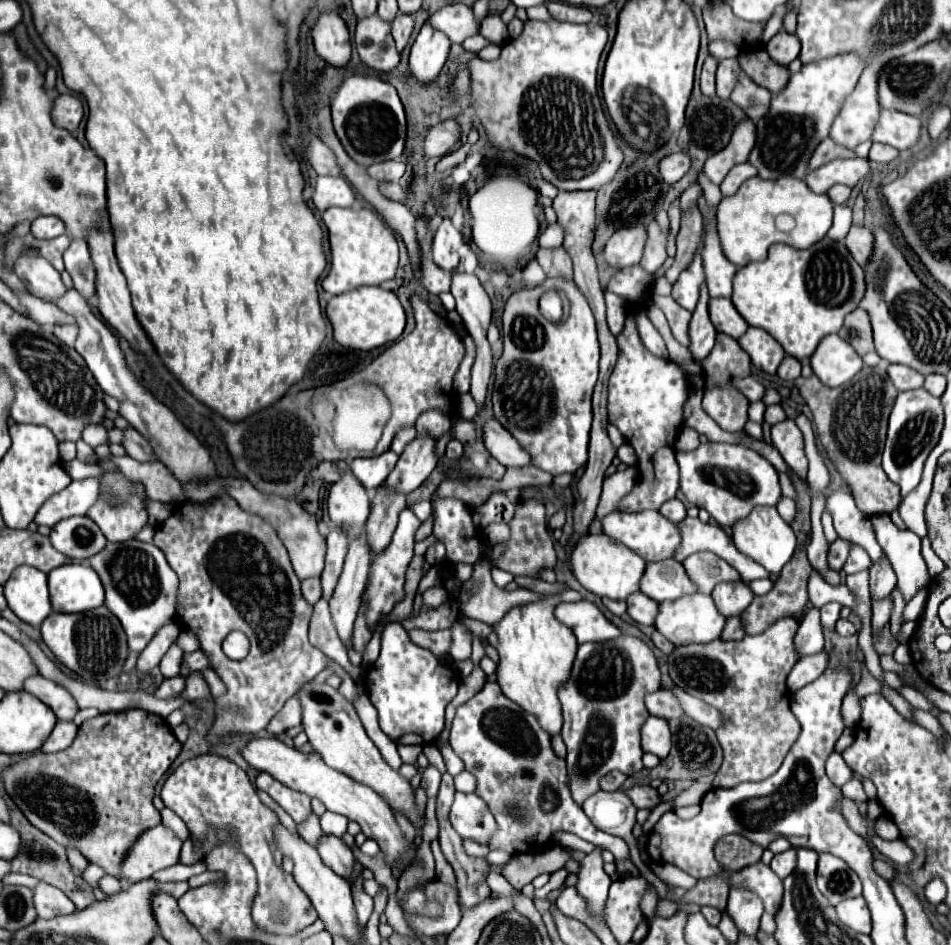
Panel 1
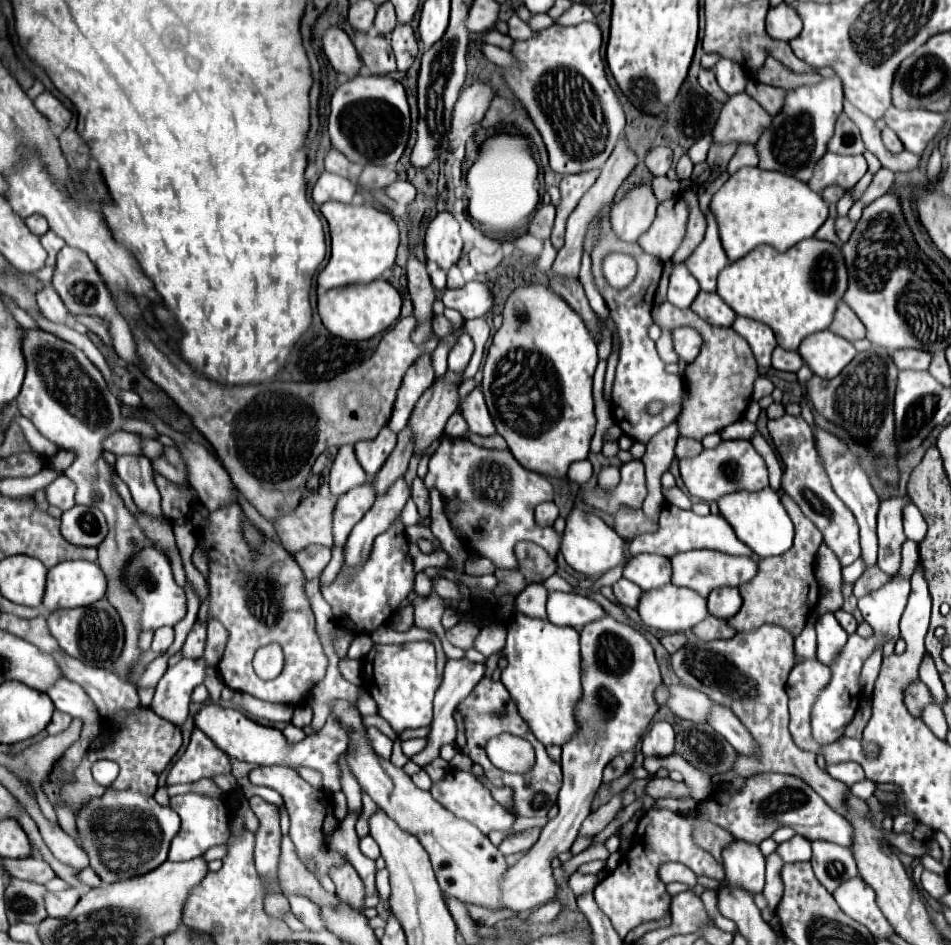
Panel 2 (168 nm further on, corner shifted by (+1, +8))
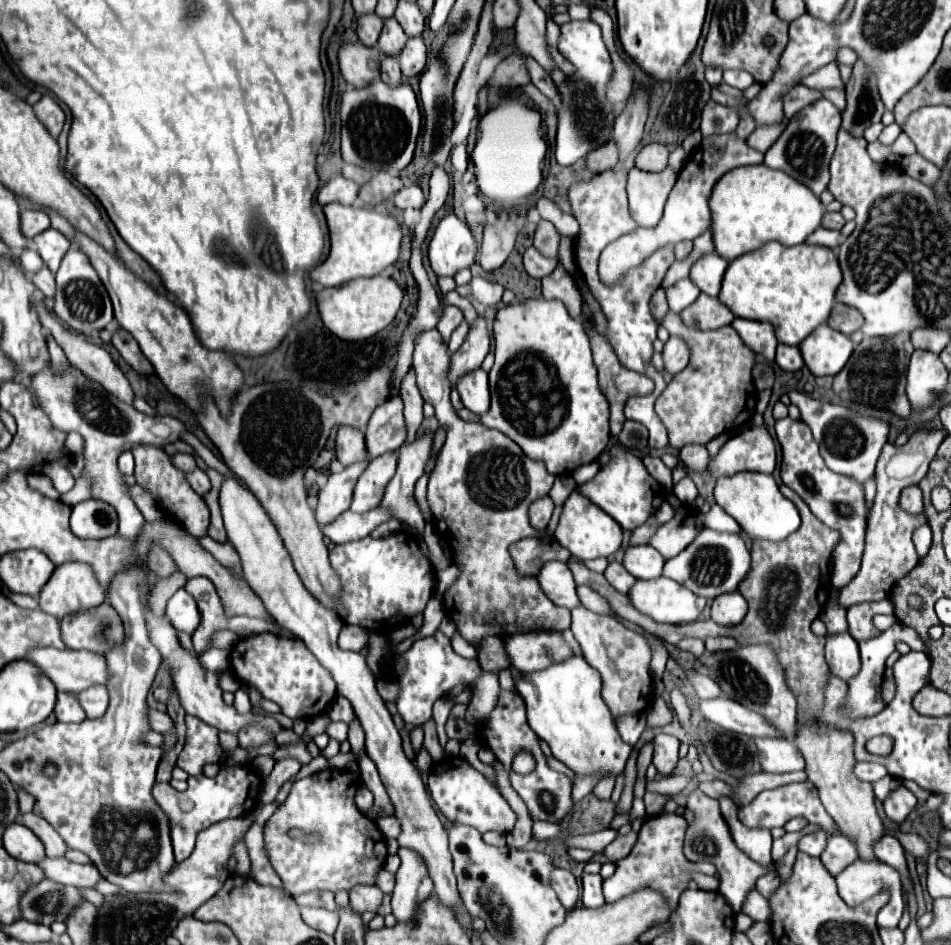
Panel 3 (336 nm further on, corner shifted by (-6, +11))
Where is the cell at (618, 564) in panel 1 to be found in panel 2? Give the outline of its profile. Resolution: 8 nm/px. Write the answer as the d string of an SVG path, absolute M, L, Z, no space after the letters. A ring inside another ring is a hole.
M571 509L567 515L567 525L561 537L561 553L565 561L579 573L603 575L613 569L623 559L623 539L595 513L585 513L581 509Z

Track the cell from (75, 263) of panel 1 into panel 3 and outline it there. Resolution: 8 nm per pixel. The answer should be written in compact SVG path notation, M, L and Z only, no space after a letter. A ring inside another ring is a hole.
M70 248L66 252L66 256L62 258L62 264L56 272L56 284L58 284L58 292L56 292L54 312L70 328L76 328L78 332L84 332L86 336L92 336L94 332L102 330L106 324L110 324L114 320L110 296L108 296L104 284L100 282L96 270L92 268L90 260L82 252L78 252L74 248Z

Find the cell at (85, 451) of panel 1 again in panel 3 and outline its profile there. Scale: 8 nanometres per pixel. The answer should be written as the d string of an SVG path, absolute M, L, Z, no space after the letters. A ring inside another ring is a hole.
M125 451L119 456L118 467L122 474L133 475L134 457L131 451Z

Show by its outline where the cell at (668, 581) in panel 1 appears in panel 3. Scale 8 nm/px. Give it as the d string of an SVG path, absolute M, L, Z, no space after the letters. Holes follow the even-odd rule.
M630 546L624 554L624 568L636 576L638 580L654 580L662 576L664 568L664 556L656 552L652 546Z

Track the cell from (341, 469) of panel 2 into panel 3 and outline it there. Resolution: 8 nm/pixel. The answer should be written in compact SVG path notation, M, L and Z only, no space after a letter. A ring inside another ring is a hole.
M342 426L336 438L336 456L342 466L352 466L366 460L368 452L364 446L364 434L360 430Z

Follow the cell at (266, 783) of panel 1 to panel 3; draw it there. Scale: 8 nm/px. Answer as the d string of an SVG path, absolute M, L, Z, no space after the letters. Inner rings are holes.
M328 768L322 772L316 772L312 776L306 776L302 780L296 780L290 788L290 794L286 802L272 814L272 818L264 826L264 842L268 848L270 864L276 870L276 874L284 882L284 890L292 896L300 892L310 890L350 890L356 884L374 884L378 870L382 868L386 860L386 840L380 836L378 826L360 814L360 810L354 804L354 792L356 792L358 780L354 780L352 772ZM298 828L304 830L306 836L312 838L290 838L288 830Z

